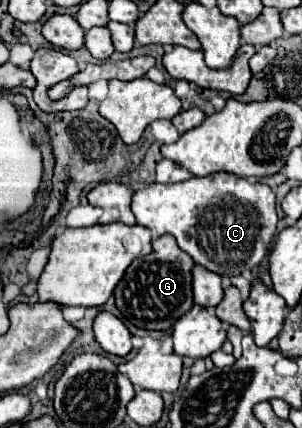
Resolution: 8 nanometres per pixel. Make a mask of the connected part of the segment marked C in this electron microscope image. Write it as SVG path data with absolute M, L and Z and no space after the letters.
M212 173L206 177L192 177L182 183L152 183L148 187L136 189L132 197L132 211L136 215L136 223L152 229L156 237L164 233L174 235L178 247L186 251L194 263L206 267L212 273L234 277L242 275L246 269L254 269L264 259L270 243L274 241L278 223L274 199L274 191L264 183L248 183L246 179L232 173Z

